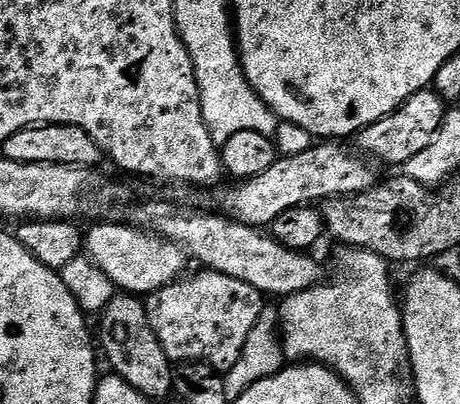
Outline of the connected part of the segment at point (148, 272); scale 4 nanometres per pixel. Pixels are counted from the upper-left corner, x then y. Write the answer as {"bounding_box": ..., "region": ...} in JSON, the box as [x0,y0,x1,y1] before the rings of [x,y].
{"bounding_box":[83,222,187,294],"region":[[[97,222],[92,225],[93,228],[84,233],[83,252],[89,257],[107,278],[111,278],[114,289],[120,290],[125,294],[148,294],[159,290],[163,286],[173,283],[186,271],[185,263],[187,257],[184,250],[179,245],[164,240],[161,236],[154,236],[148,232],[143,232],[139,228],[134,228],[125,222]]]}

